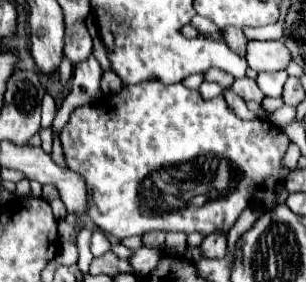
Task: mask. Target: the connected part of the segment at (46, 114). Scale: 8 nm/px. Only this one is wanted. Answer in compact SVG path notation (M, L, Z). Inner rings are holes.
M45 94L41 100L41 127L49 128L52 126L58 106L55 100L49 95Z

